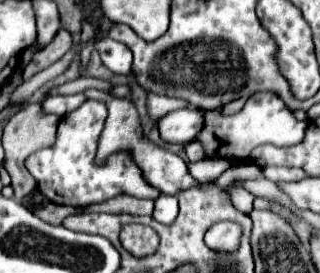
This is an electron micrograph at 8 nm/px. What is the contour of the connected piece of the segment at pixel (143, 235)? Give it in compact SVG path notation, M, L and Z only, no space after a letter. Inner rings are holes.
M127 225L121 231L121 245L135 257L147 257L157 251L159 235L145 225Z

